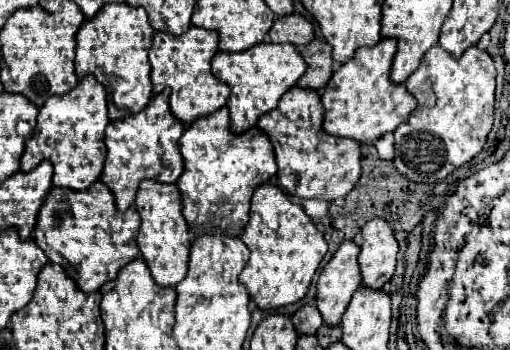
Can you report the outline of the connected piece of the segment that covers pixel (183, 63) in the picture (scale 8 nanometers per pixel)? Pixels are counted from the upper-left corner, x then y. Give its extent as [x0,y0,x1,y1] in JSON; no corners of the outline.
[150,27,230,125]

